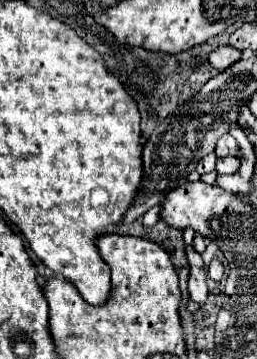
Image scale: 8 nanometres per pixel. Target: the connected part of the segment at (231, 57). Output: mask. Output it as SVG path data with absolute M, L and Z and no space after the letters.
M223 45L223 47L217 47L215 51L209 53L209 63L217 71L221 71L221 69L227 69L229 65L233 65L233 61L239 61L239 57L241 57L241 51L233 49L229 45Z

